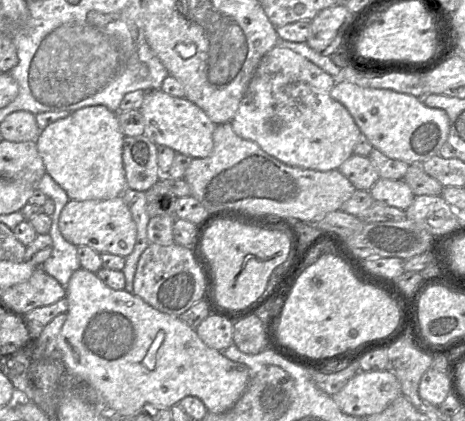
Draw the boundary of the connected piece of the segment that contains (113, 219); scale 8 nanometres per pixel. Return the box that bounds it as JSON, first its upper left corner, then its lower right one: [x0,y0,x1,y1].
[59,199,137,257]

